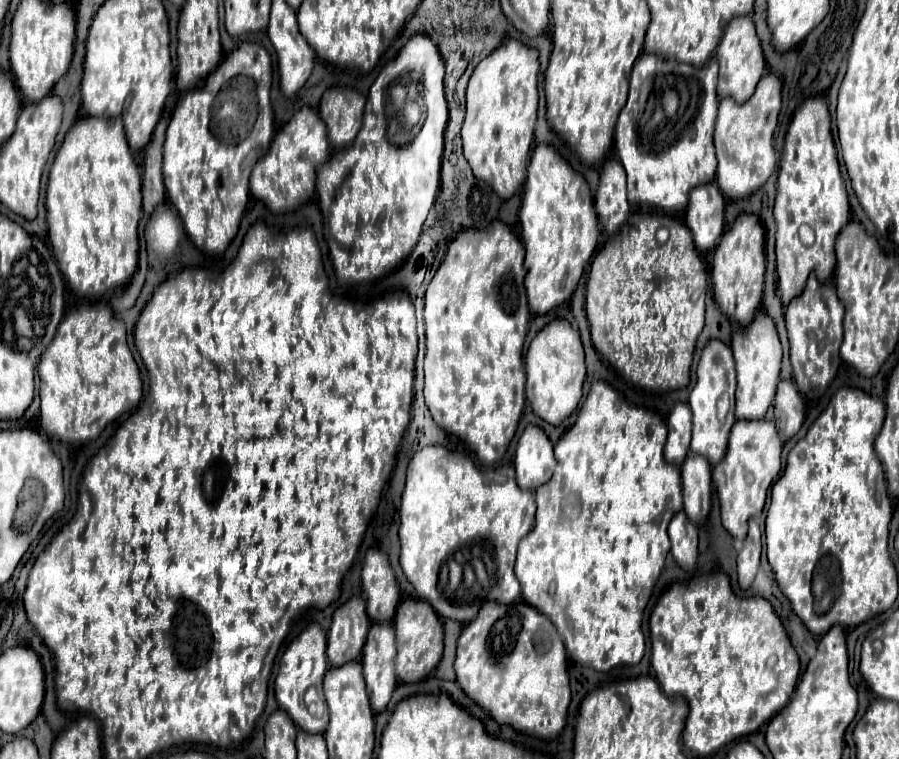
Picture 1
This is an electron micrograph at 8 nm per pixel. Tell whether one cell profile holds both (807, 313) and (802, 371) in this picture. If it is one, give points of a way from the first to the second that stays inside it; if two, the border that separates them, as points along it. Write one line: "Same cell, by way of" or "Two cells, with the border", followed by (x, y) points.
Same cell, by way of (792, 316), (797, 365)

